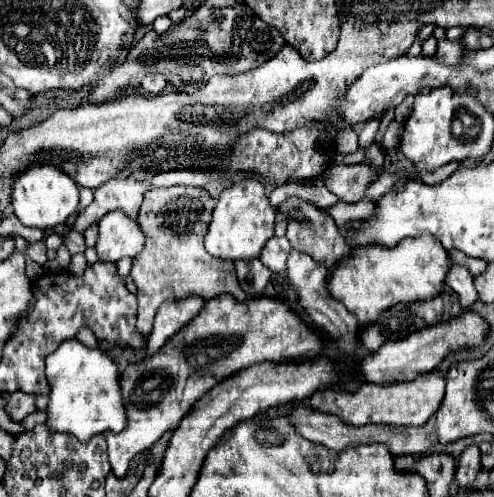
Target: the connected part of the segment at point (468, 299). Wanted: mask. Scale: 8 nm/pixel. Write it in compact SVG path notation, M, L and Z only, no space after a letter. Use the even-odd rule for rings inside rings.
M454 265L452 271L448 273L448 279L446 279L446 285L450 285L458 297L460 297L460 305L464 309L468 309L470 305L474 305L478 301L478 291L474 287L474 275L466 269L466 267L460 267L460 265Z

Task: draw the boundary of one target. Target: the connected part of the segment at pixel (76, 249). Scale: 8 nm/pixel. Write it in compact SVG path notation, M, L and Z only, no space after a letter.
M70 231L70 233L66 235L66 239L64 239L64 245L68 247L68 251L70 251L72 255L76 255L76 253L84 253L84 251L86 251L84 235L82 235L80 231Z

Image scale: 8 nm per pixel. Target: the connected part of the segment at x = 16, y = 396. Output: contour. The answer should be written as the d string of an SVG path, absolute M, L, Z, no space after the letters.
M16 391L8 397L6 411L14 421L24 421L24 417L28 417L30 413L36 411L36 399L34 399L34 395L26 395L22 391Z

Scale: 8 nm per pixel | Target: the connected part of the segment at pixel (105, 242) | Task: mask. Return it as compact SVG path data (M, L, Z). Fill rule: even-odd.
M122 209L110 211L100 221L100 237L96 243L96 251L100 261L116 263L122 257L136 257L146 239L136 219L130 219Z

